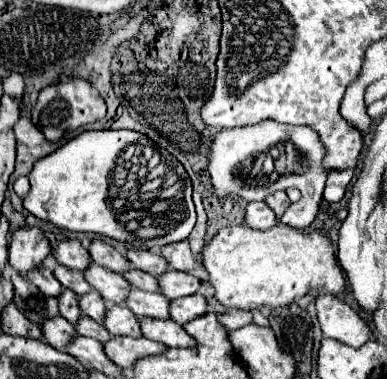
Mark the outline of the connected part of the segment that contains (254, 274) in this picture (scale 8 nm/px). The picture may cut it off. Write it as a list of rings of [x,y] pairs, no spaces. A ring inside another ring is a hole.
[[[285,224],[269,230],[227,226],[203,250],[203,264],[209,272],[209,282],[215,288],[215,298],[229,308],[261,308],[287,306],[309,290],[323,290],[339,296],[345,292],[347,278],[335,258],[335,246],[325,230],[297,232]]]

